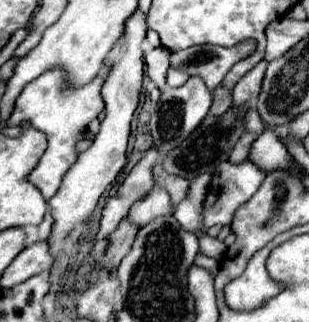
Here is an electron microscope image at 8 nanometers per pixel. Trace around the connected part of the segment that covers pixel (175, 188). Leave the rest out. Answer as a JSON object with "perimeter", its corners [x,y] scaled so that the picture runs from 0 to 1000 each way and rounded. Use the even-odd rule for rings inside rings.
{"perimeter":[[[502,509],[502,516],[495,516],[495,547],[502,547],[502,559],[515,565],[515,578],[528,578],[528,584],[547,596],[560,634],[579,634],[579,627],[605,609],[605,590],[612,590],[612,578],[618,578],[618,559],[599,559],[599,553],[586,553],[586,547],[553,547],[553,540],[540,540],[521,509]]]}

